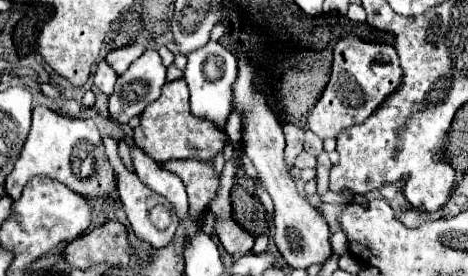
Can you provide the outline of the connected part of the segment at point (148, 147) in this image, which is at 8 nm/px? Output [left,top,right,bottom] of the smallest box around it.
[134,79,226,161]

